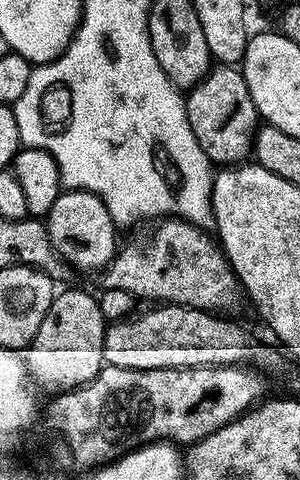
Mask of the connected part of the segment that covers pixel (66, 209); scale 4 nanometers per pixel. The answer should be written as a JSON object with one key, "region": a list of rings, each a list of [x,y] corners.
{"region":[[[69,189],[61,191],[58,199],[54,199],[54,207],[50,207],[46,218],[50,243],[58,251],[58,255],[68,262],[73,270],[96,269],[103,271],[112,258],[116,256],[118,227],[114,219],[110,219],[110,211],[106,211],[106,203],[85,189]]]}

